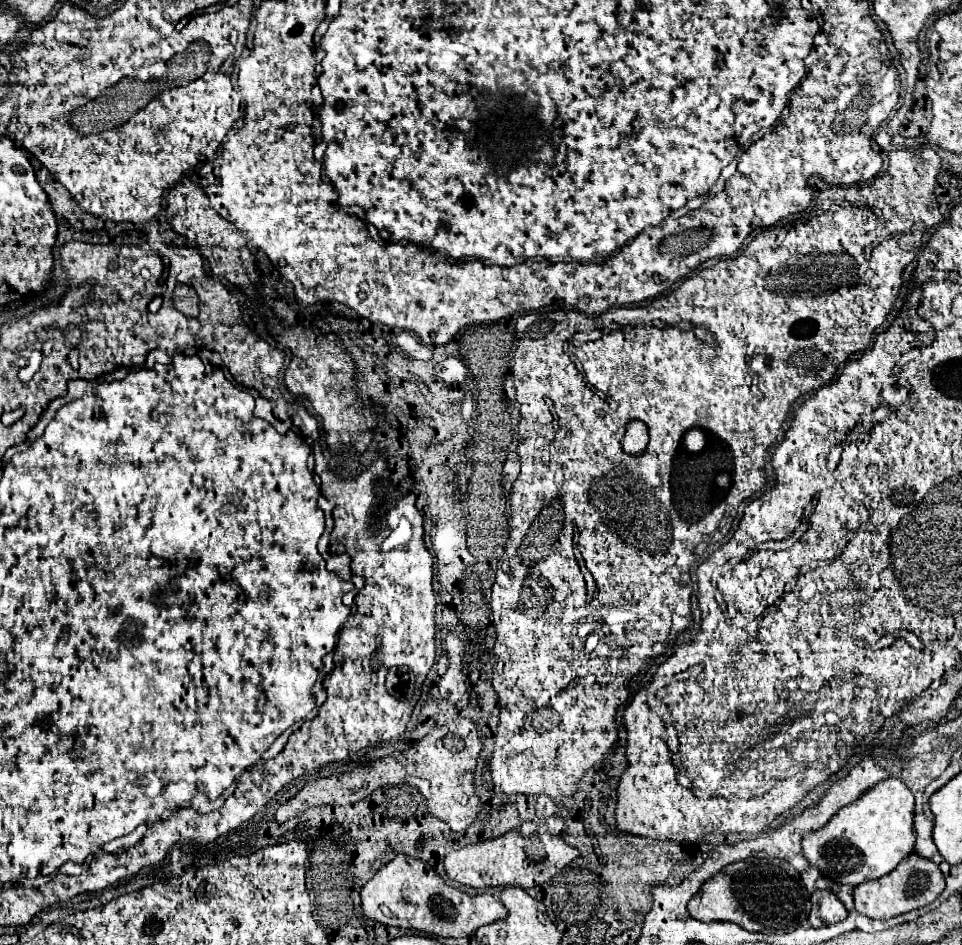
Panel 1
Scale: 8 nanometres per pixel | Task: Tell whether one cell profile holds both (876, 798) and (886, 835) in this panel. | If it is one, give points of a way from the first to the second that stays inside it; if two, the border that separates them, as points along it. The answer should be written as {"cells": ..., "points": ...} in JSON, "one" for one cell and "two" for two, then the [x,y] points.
{"cells":"one","points":[[878,817]]}

